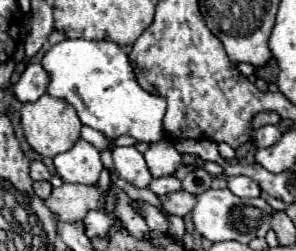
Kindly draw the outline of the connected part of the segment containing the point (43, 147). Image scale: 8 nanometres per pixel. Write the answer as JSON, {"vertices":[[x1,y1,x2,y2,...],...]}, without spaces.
{"vertices":[[41,95,33,103,25,103,21,109,21,125,27,143,43,157,55,157,57,153,69,151,75,145,75,139,79,139,81,121,75,113,75,107,67,103,65,99,57,99,51,95]]}

